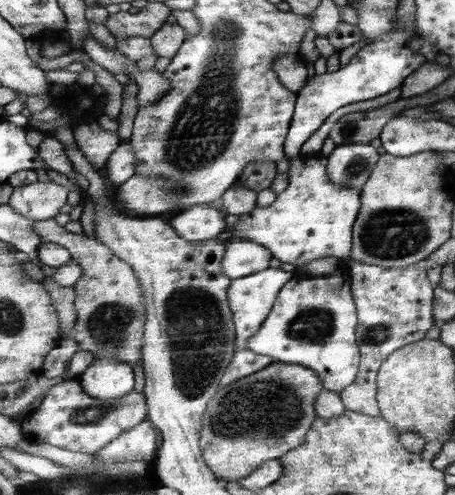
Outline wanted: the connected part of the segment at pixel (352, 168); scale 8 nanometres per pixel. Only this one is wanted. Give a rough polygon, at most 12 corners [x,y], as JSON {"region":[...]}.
{"region":[[370,144],[336,146],[331,182],[363,189],[381,156]]}

